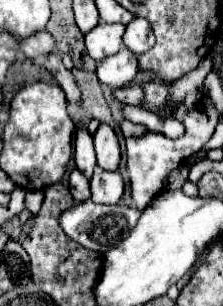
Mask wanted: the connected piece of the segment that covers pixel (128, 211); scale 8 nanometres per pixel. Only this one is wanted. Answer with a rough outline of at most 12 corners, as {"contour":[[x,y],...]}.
{"contour":[[91,200],[61,212],[63,232],[105,254],[141,212]]}

